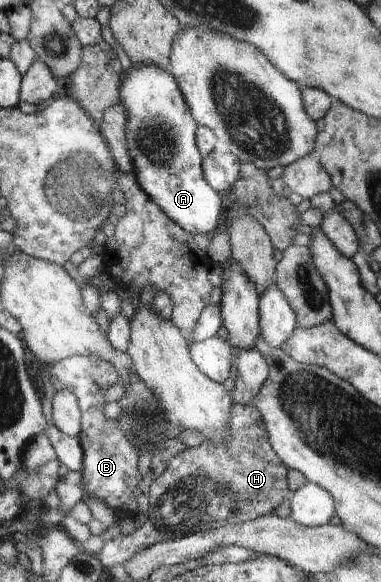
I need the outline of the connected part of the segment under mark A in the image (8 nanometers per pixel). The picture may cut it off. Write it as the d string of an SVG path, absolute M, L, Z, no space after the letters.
M156 65L131 67L122 77L120 101L127 114L126 140L139 185L165 215L187 233L207 235L221 223L226 213L221 208L221 194L205 181L202 155L196 144L198 123L188 110L176 79Z

